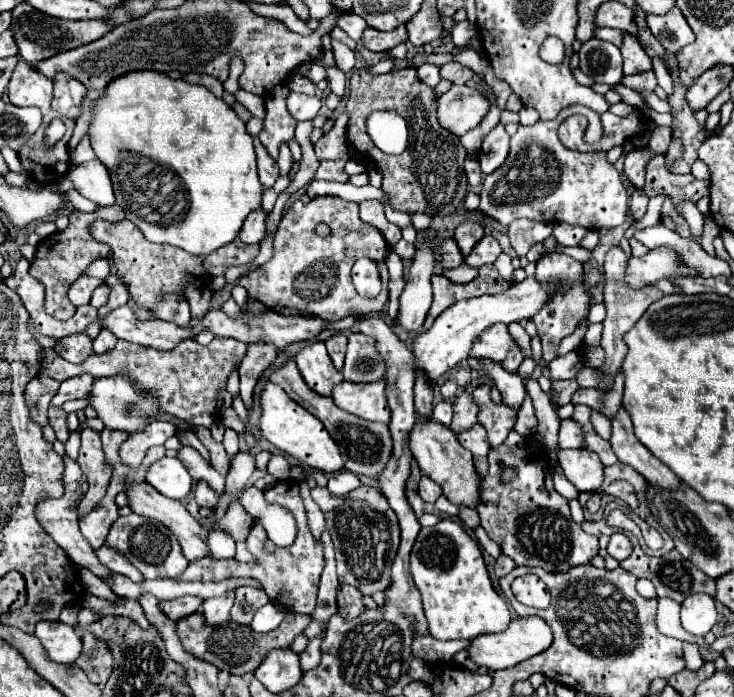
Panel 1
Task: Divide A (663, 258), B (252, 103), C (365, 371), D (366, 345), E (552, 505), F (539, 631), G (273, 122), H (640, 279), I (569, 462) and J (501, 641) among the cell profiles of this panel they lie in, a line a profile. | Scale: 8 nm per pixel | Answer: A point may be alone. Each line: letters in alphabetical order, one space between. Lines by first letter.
A H
B
C D
E
F J
G
I

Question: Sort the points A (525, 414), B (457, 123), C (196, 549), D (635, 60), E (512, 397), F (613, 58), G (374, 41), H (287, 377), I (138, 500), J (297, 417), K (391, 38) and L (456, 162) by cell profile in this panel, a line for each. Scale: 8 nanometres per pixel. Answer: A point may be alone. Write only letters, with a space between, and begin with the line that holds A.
A
B
C I
D
E
F
G K
H
J
L

